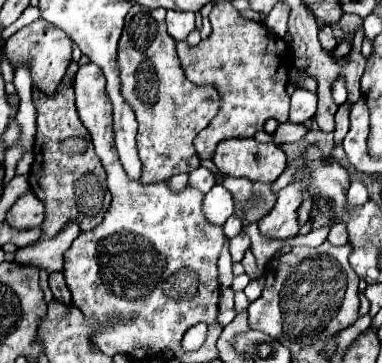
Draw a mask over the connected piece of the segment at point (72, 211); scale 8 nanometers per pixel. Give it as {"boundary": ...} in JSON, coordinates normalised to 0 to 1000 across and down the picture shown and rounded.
{"boundary":[[[188,165],[147,259],[136,264],[84,242],[84,275],[94,292],[94,386],[89,452],[79,468],[79,518],[110,556],[120,556],[120,606],[105,623],[120,650],[141,650],[183,601],[204,606],[215,639],[225,639],[267,606],[283,573],[277,479],[257,430],[246,424],[241,386],[194,386],[236,375],[199,309],[188,240],[199,193],[204,171]]]}

